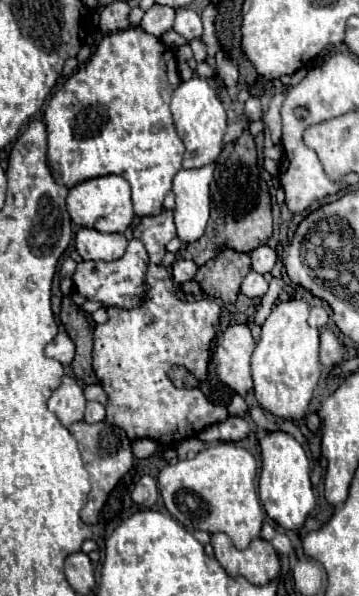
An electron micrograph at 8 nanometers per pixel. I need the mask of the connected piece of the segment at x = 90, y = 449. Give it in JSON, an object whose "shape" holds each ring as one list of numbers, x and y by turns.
{"shape":[[79,421,79,423,73,423,69,427,71,435,77,439,79,443,79,449,81,449,81,457,83,457,83,463,85,463,85,469,89,471,91,475,91,493,89,493,89,501,87,505,81,509,81,519,83,523,87,525,95,525,97,523,97,517,99,517,99,511,103,507,103,503,107,501,109,493,113,491,113,487,117,485,117,481,131,469,133,465,133,451,131,451,131,443,129,439,123,435,119,435,119,431,107,423,107,421,101,421,101,423,85,423,85,421]]}

